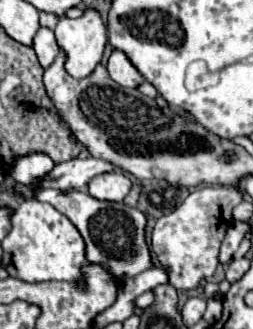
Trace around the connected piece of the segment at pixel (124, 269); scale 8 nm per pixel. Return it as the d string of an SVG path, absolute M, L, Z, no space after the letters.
M48 189L48 191L36 191L34 197L36 201L46 201L56 205L60 213L64 213L72 225L80 231L84 243L86 243L86 259L88 263L96 263L102 267L108 267L108 271L120 279L126 281L130 277L136 277L138 273L152 269L152 257L150 257L150 247L146 243L146 215L138 207L130 207L126 203L108 203L94 199L88 193L80 191L70 191L62 195L58 189Z

